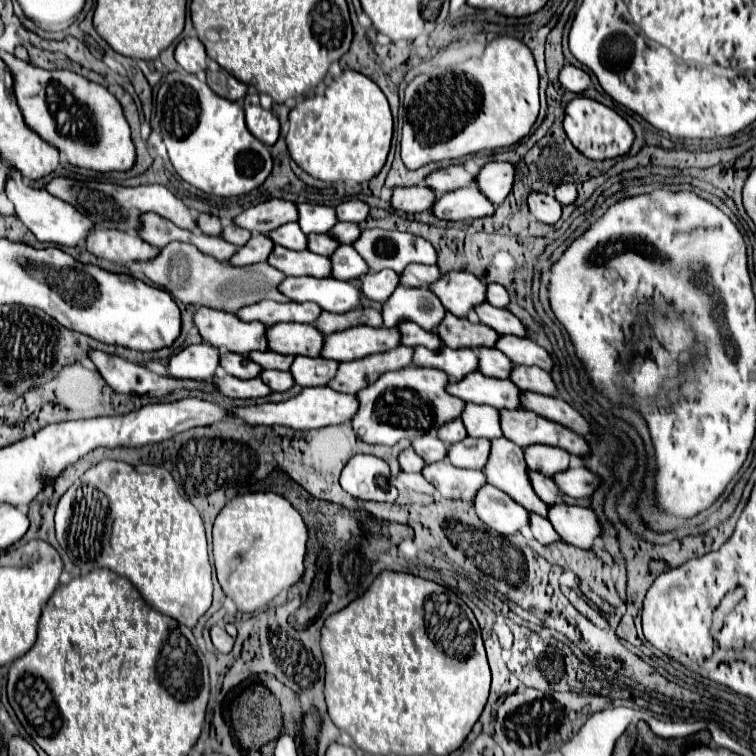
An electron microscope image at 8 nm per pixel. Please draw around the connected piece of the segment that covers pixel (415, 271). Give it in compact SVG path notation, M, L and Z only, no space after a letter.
M408 266L408 270L402 272L404 278L402 278L402 284L404 286L432 286L442 274L440 274L440 268L438 266Z

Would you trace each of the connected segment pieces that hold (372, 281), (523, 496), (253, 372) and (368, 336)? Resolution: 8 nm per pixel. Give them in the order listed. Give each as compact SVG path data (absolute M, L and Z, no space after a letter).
M380 270L380 272L368 272L360 278L360 290L366 298L386 302L394 288L400 284L400 274L394 270Z
M508 438L492 440L492 454L488 458L488 466L484 468L484 474L488 478L488 484L506 492L528 512L540 514L542 518L548 516L548 504L544 504L532 490L522 448Z
M226 352L220 356L220 366L236 376L236 378L256 378L260 376L260 372L264 370L260 364L252 362L248 356L244 354L234 354L234 352Z
M354 326L326 336L322 356L338 362L358 360L376 352L386 352L400 346L400 338L402 336L396 326L394 328Z

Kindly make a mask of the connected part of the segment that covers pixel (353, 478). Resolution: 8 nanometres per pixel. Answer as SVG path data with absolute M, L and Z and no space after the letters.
M356 454L340 476L342 488L360 500L394 502L398 492L390 482L390 466L372 454Z

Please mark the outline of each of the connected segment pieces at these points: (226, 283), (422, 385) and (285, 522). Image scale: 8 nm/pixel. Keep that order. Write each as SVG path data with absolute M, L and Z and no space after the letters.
M170 242L162 248L162 252L152 262L142 262L144 274L160 288L168 290L176 300L184 304L196 304L196 306L208 306L224 312L236 312L242 306L256 304L260 300L276 300L276 302L288 302L278 286L286 278L280 270L270 266L268 262L258 262L252 266L232 266L230 262L220 262L212 256L202 254L192 244L184 242Z
M406 366L382 374L372 386L358 392L360 410L356 412L356 418L352 418L352 426L364 442L388 446L394 446L402 438L412 440L412 436L426 434L432 428L438 430L446 422L460 418L466 406L464 400L446 392L448 384L448 374L424 366Z
M252 492L232 498L216 518L212 538L218 582L240 612L264 608L304 576L308 528L298 510L274 492Z

